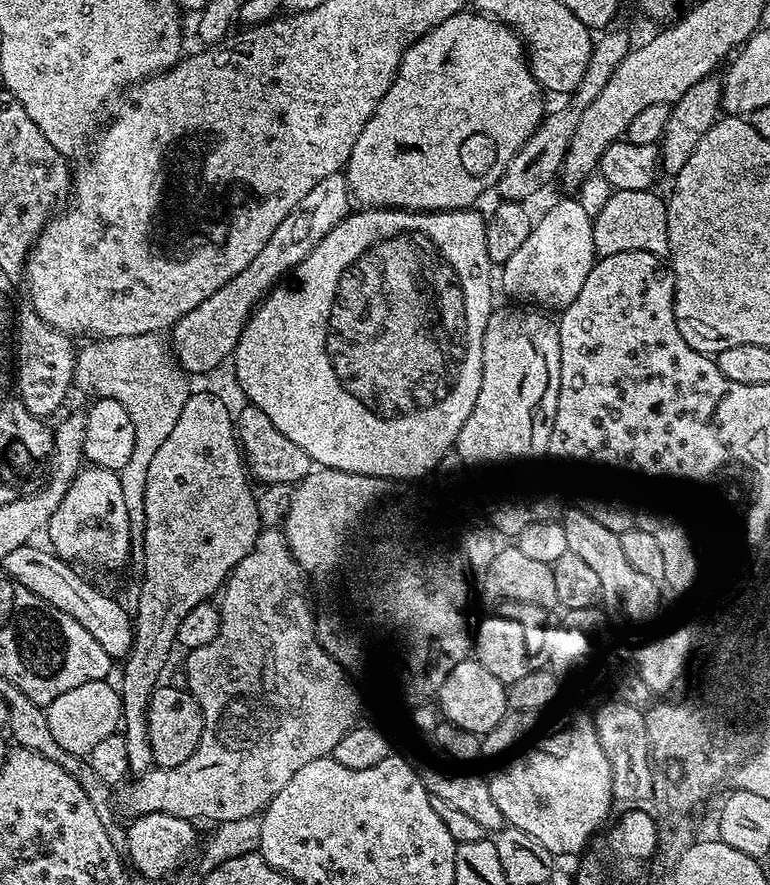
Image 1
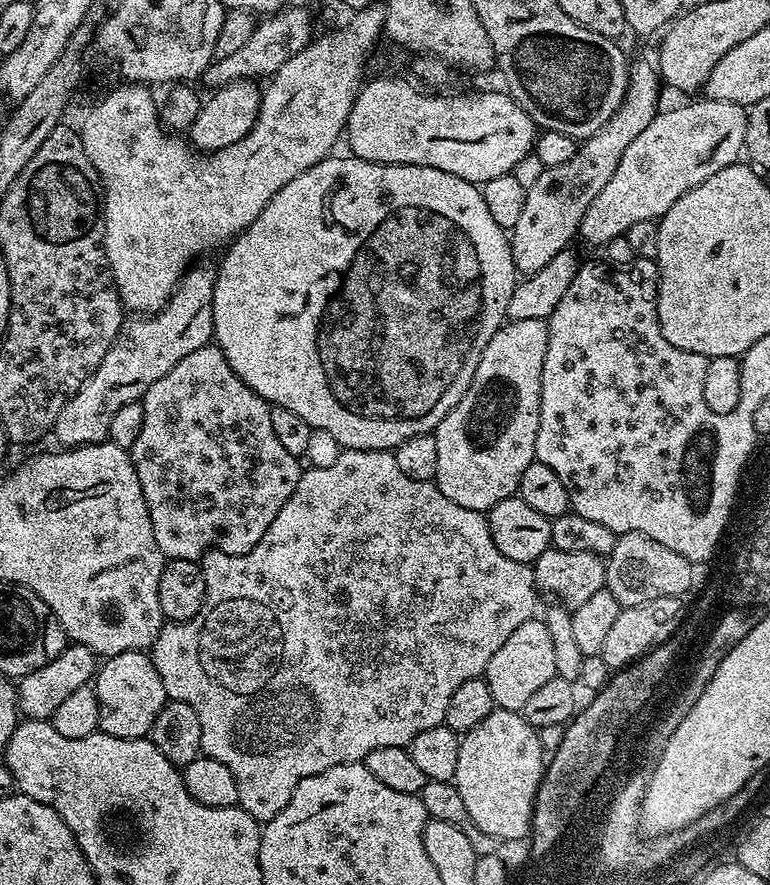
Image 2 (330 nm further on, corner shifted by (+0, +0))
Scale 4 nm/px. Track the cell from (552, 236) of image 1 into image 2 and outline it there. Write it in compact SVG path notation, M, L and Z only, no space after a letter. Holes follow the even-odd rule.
M644 64L641 68L633 67L628 74L628 89L618 106L618 110L610 116L610 121L606 122L601 129L588 136L576 149L576 154L570 161L564 162L561 166L543 169L538 180L528 188L525 209L522 210L521 217L515 228L511 229L509 244L511 246L511 256L514 258L517 271L521 275L537 273L538 270L546 266L552 258L562 249L571 245L570 241L577 237L582 218L589 209L590 203L598 196L599 191L610 182L611 175L618 168L618 163L622 160L626 148L638 138L642 130L647 128L657 112L661 111L660 88L662 81L660 73L655 67Z

